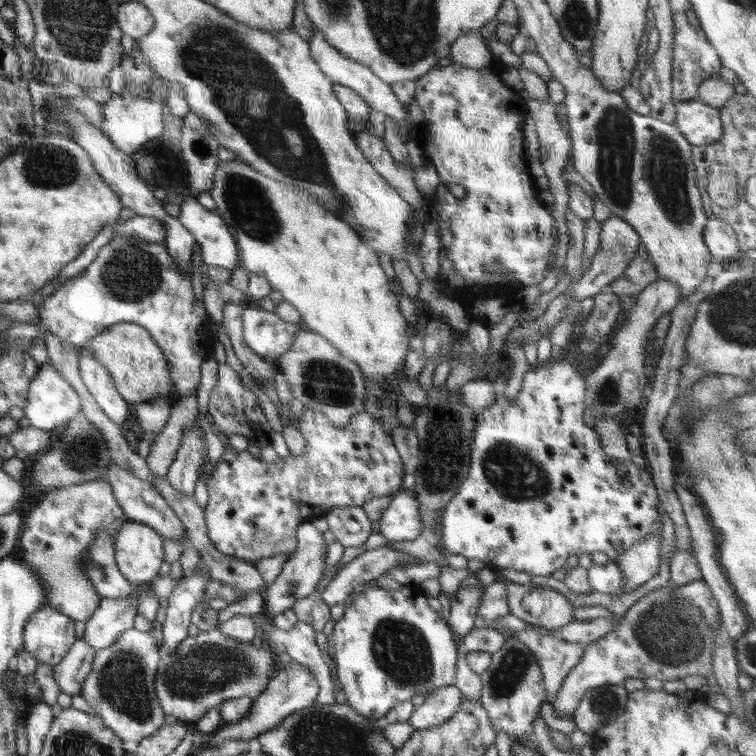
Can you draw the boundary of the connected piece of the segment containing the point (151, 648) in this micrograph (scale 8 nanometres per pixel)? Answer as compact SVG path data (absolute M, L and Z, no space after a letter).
M134 628L126 630L112 646L97 650L94 655L80 695L124 742L132 740L138 744L165 724L165 712L155 693L155 676L161 657L162 651L152 632Z

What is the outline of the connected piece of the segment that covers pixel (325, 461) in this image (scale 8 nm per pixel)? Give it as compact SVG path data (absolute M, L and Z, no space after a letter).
M304 408L303 413L298 418L297 422L299 431L302 433L306 445L305 453L302 454L302 456L294 456L291 454L288 455L286 459L281 459L279 457L276 461L274 461L274 463L268 463L263 461L262 458L260 460L255 459L247 450L235 452L232 448L226 447L218 460L215 469L212 471L212 474L210 474L208 482L205 482L208 486L208 495L210 496L207 506L205 507L207 531L209 539L214 543L216 550L219 550L222 554L230 555L231 558L234 557L235 559L253 564L257 560L264 557L271 557L280 553L293 552L297 545L297 528L302 523L311 522L315 517L325 517L332 509L335 508L361 507L364 503L377 497L389 495L394 497L402 490L400 488L402 487L402 477L405 476L403 462L401 461L401 456L393 443L393 438L383 430L380 419L373 418L372 415L363 411L362 413L354 415L346 427L336 428L336 426L330 424L328 419L324 417L324 414Z

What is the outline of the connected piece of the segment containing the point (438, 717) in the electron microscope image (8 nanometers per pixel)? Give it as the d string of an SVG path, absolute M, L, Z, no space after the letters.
M456 685L440 687L425 696L407 721L415 730L444 724L460 708L463 697Z

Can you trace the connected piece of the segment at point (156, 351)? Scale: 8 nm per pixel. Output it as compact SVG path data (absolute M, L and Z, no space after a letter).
M119 322L108 326L79 351L92 354L96 362L102 363L108 370L116 391L132 406L170 395L173 383L170 380L167 361L156 342L152 340L151 334L137 324Z

